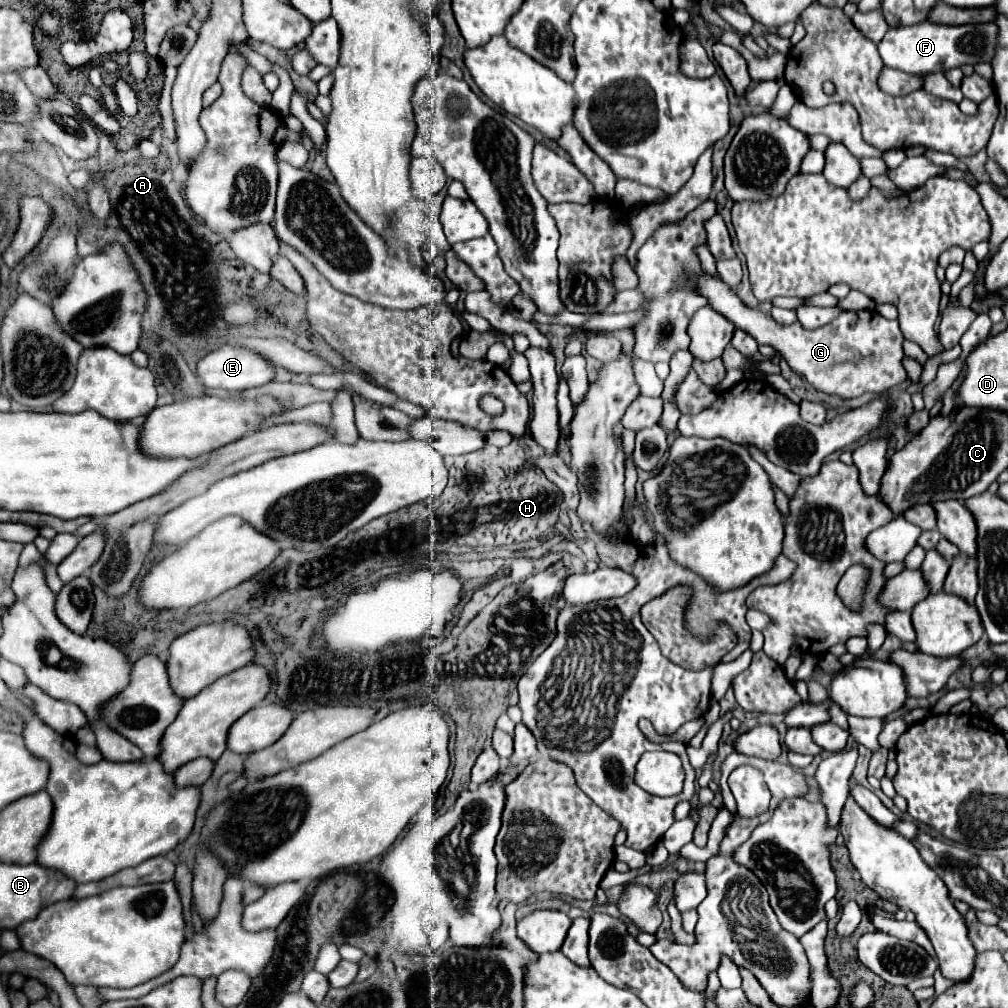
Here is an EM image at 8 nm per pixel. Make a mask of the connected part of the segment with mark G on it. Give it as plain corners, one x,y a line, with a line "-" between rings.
701,273
701,277
693,277
693,281
695,281
697,293
705,295
709,307
713,307
725,319
729,319
737,329
743,329
749,335
753,335
759,345
771,345
775,351
779,351
781,357
789,363
789,367
799,377
805,377
817,391
823,391
827,395
837,395
841,399
853,399
853,397
861,397
867,391
883,391
885,393
887,387
901,385
907,379
907,371
905,371
905,367
901,363
903,361
903,337
901,337
899,323
881,317
877,311
841,311
839,317
833,319
831,323
827,323
825,327
809,331
799,321
795,321
791,325
781,325
771,315
767,315
767,313
763,313
759,309
747,307
733,293
733,289
729,285
725,285
715,275

